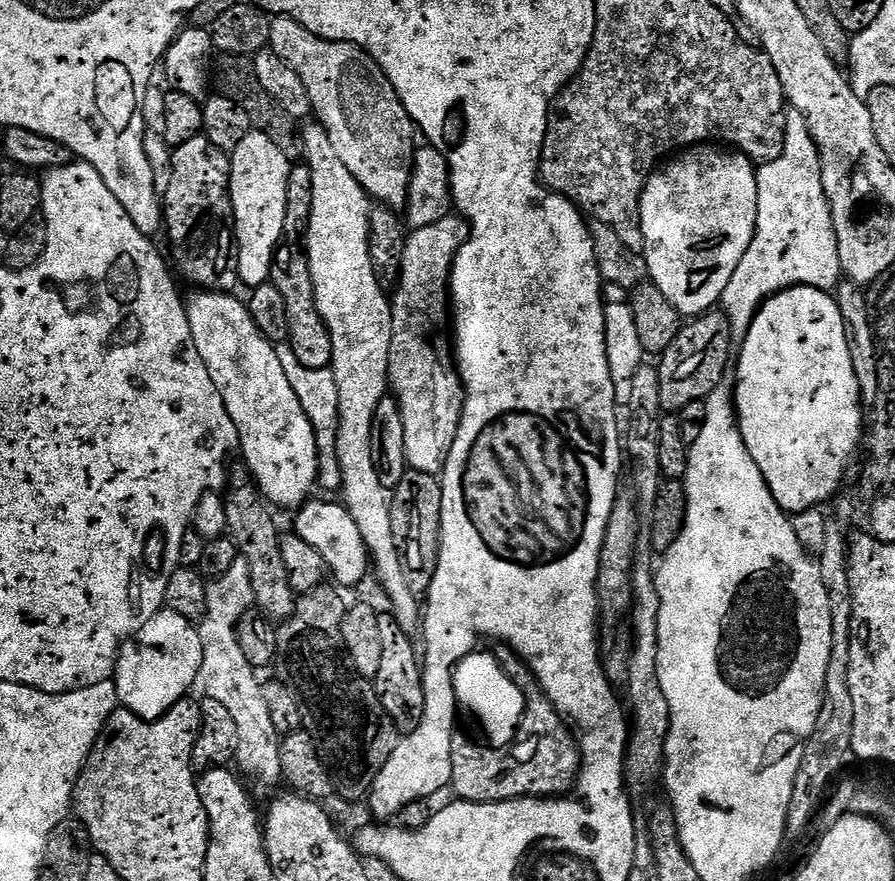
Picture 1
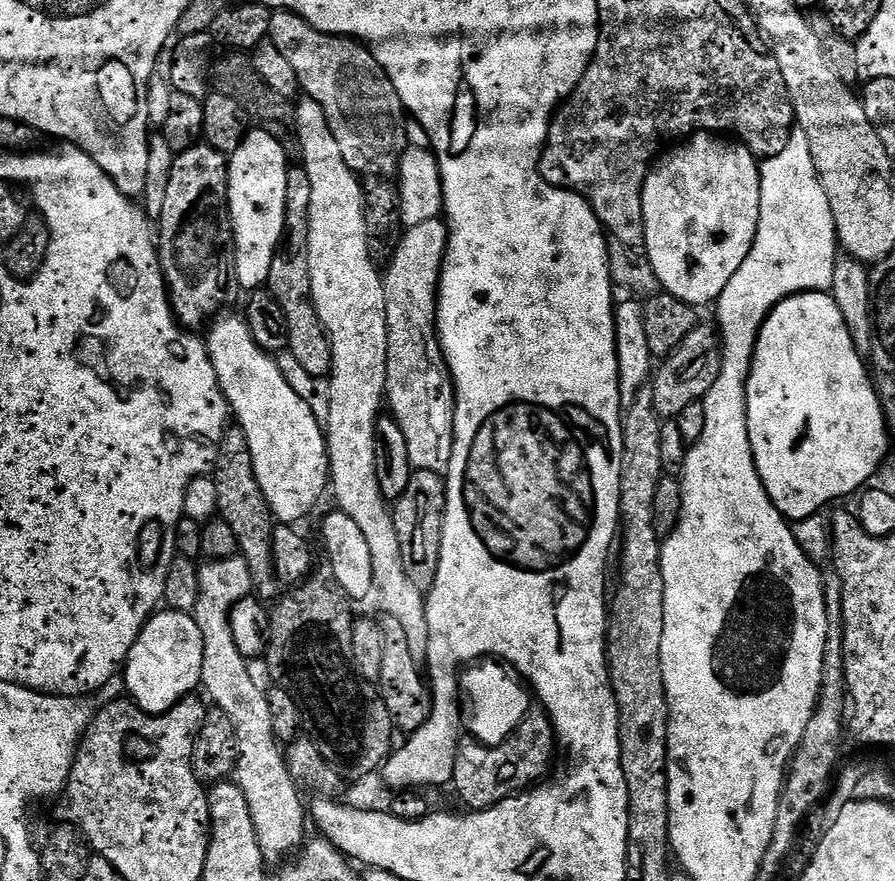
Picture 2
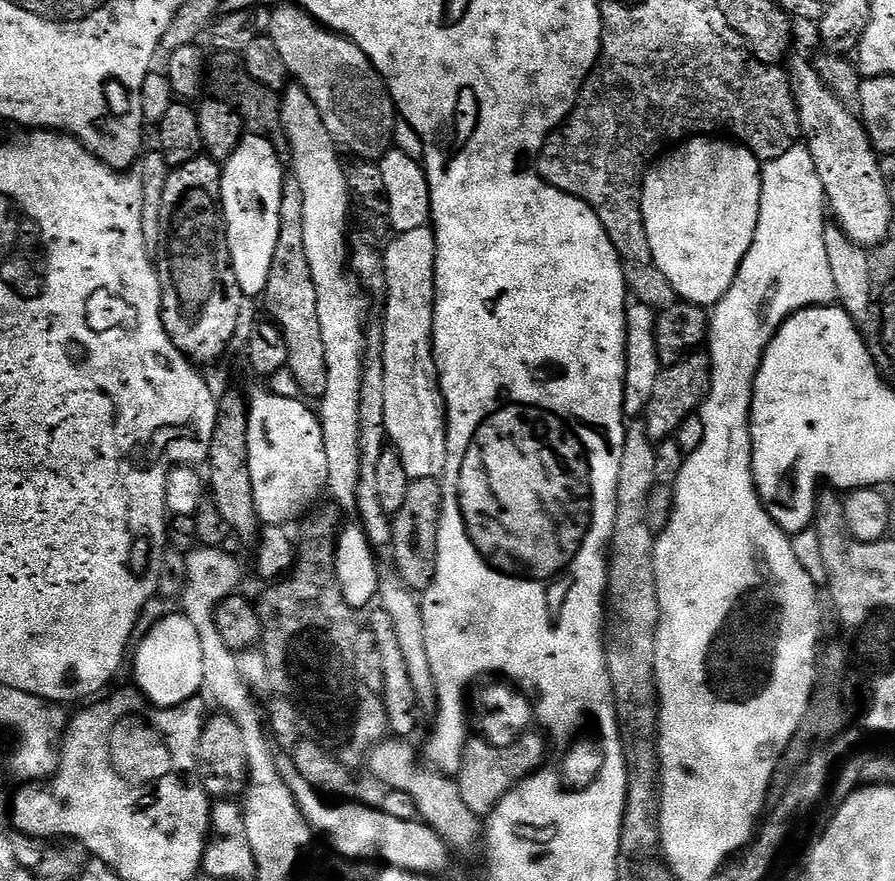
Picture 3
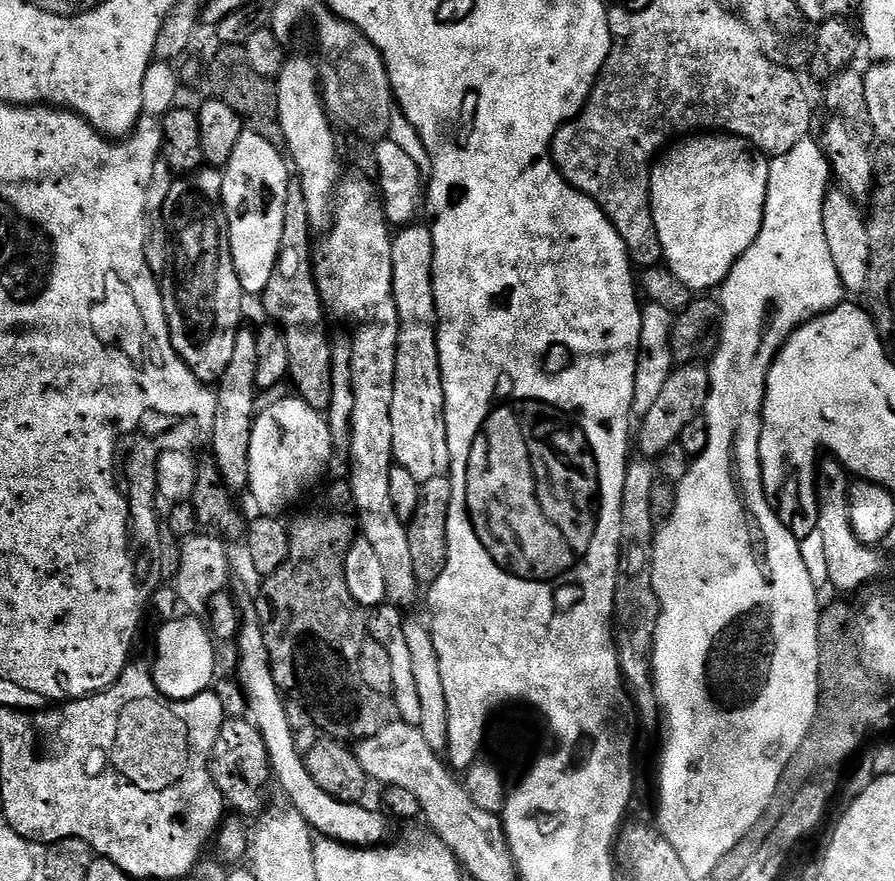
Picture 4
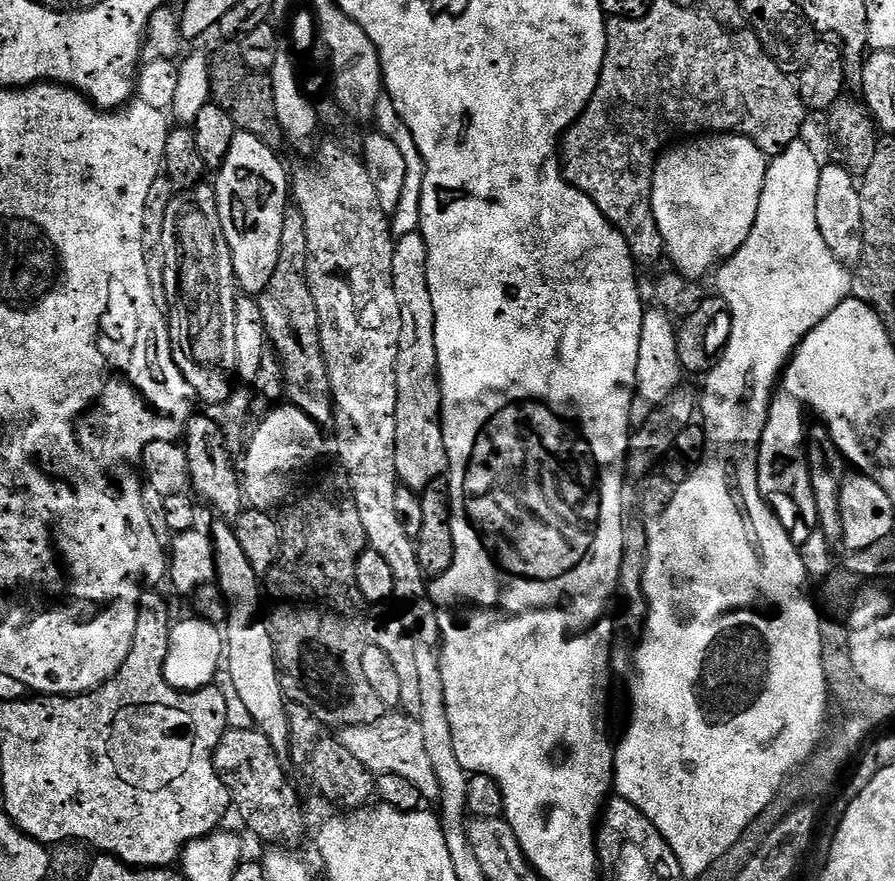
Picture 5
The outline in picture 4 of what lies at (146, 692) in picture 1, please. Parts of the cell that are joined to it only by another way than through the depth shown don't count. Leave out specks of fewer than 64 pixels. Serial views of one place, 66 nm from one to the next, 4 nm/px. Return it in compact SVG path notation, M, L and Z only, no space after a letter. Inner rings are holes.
M199 619L172 620L160 628L156 636L156 660L152 676L158 690L171 700L194 698L199 692L209 691L216 676L216 648L214 637ZM213 644L213 645L212 645Z

